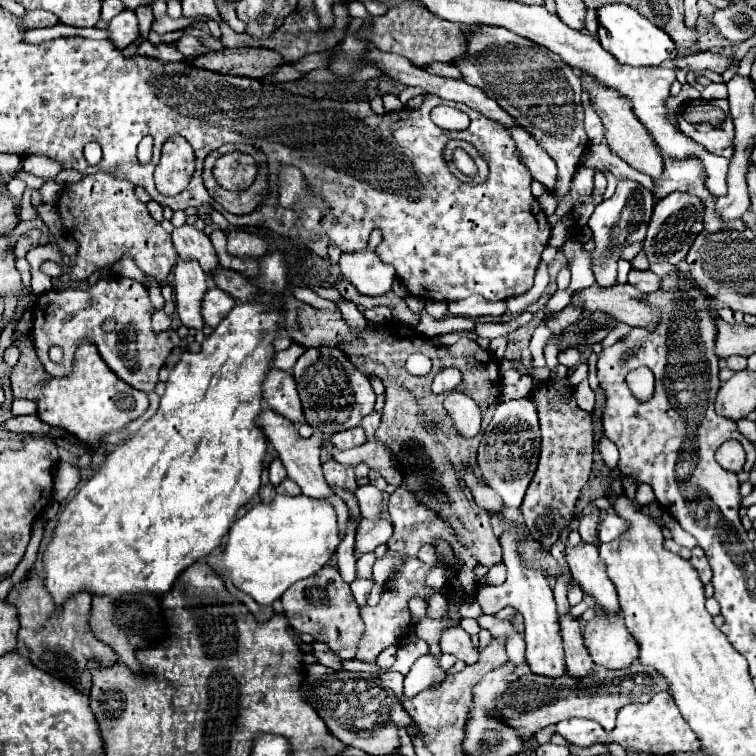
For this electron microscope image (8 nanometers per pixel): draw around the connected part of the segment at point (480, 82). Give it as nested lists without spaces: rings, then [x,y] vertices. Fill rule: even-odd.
[[[474,27],[466,33],[466,37],[468,55],[456,63],[462,79],[496,99],[496,103],[508,111],[556,161],[558,183],[554,187],[554,195],[560,201],[568,193],[572,175],[576,173],[588,147],[584,107],[580,103],[570,103],[572,95],[582,93],[578,73],[546,47],[540,47],[502,27]]]

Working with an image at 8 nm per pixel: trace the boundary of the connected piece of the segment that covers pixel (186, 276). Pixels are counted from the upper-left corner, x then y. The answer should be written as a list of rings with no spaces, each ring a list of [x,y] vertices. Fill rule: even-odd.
[[[178,259],[174,269],[174,295],[178,317],[186,327],[204,327],[204,319],[200,315],[200,301],[204,299],[204,291],[208,291],[208,275],[202,271],[202,267],[196,261]]]

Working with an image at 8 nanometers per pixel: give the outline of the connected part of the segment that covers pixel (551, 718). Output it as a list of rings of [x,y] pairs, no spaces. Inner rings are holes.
[[[640,661],[618,671],[596,667],[596,671],[586,679],[572,679],[570,675],[564,675],[560,679],[550,679],[550,677],[526,673],[518,677],[508,689],[508,693],[504,693],[496,701],[496,713],[500,715],[500,719],[504,719],[504,723],[516,727],[522,739],[528,739],[536,731],[570,717],[592,719],[600,723],[606,731],[612,731],[620,707],[628,703],[648,703],[648,699],[652,699],[656,691],[666,691],[666,689],[668,689],[668,681],[650,667],[644,667]]]

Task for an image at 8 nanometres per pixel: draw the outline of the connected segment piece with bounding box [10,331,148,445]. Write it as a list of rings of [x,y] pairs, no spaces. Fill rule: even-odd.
[[[16,331],[14,343],[20,349],[20,359],[10,373],[12,395],[14,399],[36,401],[38,417],[50,427],[64,429],[76,439],[88,445],[96,445],[102,443],[106,435],[122,431],[126,423],[138,419],[148,409],[148,395],[120,381],[120,377],[116,377],[104,363],[104,359],[96,351],[96,345],[88,343],[88,339],[84,339],[84,343],[80,343],[80,347],[76,349],[74,369],[64,377],[50,377],[44,371],[30,333]]]

